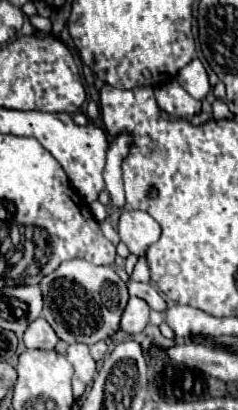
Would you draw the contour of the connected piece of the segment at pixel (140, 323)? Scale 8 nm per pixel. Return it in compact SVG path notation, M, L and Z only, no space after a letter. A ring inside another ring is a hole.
M130 298L122 314L120 328L128 334L140 334L148 324L148 316L150 316L150 306L142 298Z

